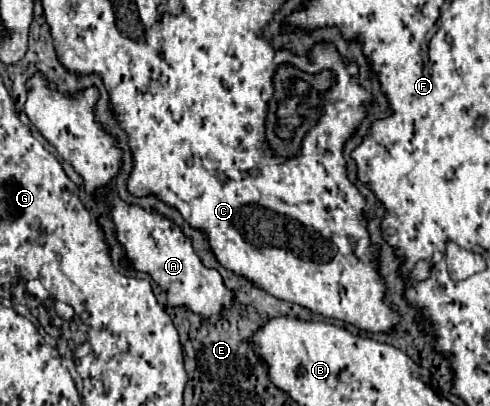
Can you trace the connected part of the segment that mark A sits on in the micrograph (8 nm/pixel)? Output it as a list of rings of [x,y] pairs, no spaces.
[[[112,194],[110,198],[110,216],[116,222],[116,236],[124,244],[132,266],[140,272],[150,274],[166,290],[170,306],[188,306],[192,312],[216,320],[218,310],[230,306],[232,302],[232,292],[228,292],[228,288],[224,286],[222,276],[216,270],[202,266],[188,238],[180,232],[176,224],[162,216],[150,214],[140,206],[128,206],[116,194]]]

